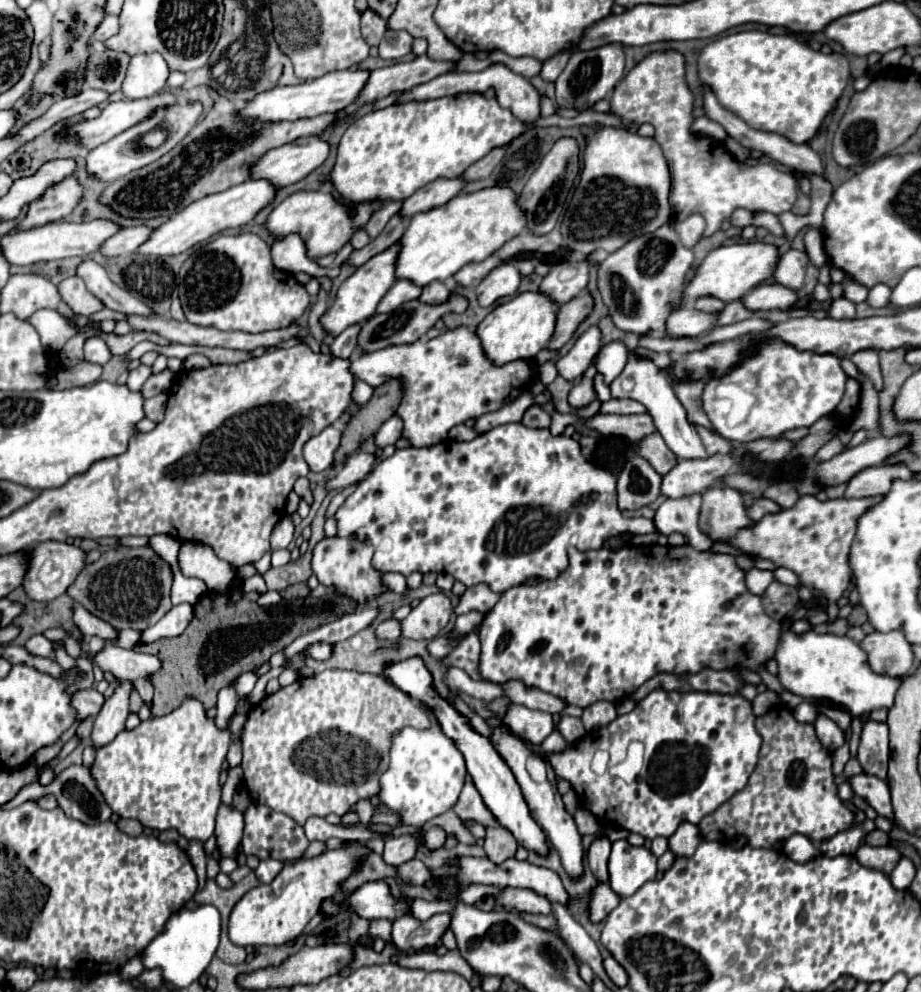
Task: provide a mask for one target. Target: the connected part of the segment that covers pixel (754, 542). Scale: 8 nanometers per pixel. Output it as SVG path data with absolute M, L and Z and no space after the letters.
M800 496L792 508L766 514L762 520L752 522L748 528L740 528L732 538L726 540L732 548L740 550L752 558L772 560L776 566L792 570L800 584L808 586L812 596L818 600L836 602L850 584L848 568L848 548L856 534L856 520L868 504L876 504L880 496L874 498L836 498L820 502L816 496Z

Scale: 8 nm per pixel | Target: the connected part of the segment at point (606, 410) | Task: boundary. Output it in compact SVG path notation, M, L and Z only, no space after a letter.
M608 400L602 404L602 414L646 414L646 406L636 400Z

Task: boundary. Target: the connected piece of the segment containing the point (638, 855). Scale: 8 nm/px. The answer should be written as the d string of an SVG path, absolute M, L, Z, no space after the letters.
M626 840L612 842L612 854L608 862L610 888L620 896L628 898L646 882L656 878L656 856L648 848L630 846Z

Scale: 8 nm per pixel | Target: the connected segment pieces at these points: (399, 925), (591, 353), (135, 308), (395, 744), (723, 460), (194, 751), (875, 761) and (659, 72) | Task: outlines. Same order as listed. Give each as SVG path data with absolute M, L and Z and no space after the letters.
M404 914L394 920L394 932L392 932L392 936L396 936L394 944L404 952L408 948L416 948L416 950L434 948L436 942L450 928L450 920L452 920L450 914L436 914L426 922L420 922Z
M590 326L584 334L576 338L570 352L556 362L558 374L564 376L566 380L580 378L586 372L586 368L592 364L598 350L600 350L600 328Z
M92 258L82 260L78 264L76 274L84 280L88 292L92 296L96 296L106 308L118 310L118 312L124 312L124 314L140 314L140 316L152 314L152 310L144 302L140 302L128 290L122 290L120 286L116 286L110 280L106 268L102 264L98 264L96 260L92 260Z
M432 718L430 728L418 730L412 726L400 728L390 738L390 764L380 776L380 802L396 812L400 822L396 826L416 826L422 828L424 822L444 814L454 808L458 794L466 780L464 754L458 750L456 742L442 732L442 726Z
M714 454L706 460L680 460L668 474L662 476L660 494L666 498L680 498L704 492L722 480L732 466L730 454Z
M188 698L178 710L142 722L134 730L124 730L116 740L96 752L92 766L92 776L98 788L104 792L110 808L122 818L136 818L142 826L152 830L174 828L180 836L188 840L206 842L214 834L214 820L221 804L222 786L218 782L222 772L222 762L226 760L230 732L220 730L212 718L206 716L202 704L194 698Z
M866 722L866 732L860 734L858 762L866 774L886 780L888 774L888 726Z
M658 50L658 52L650 52L648 56L644 56L614 88L612 96L610 96L610 110L614 116L618 116L624 124L652 124L654 126L654 140L660 144L666 160L668 160L668 168L670 168L670 176L672 176L672 192L670 192L670 204L674 210L676 220L686 220L690 214L702 214L706 220L706 232L704 236L712 236L714 232L720 230L722 222L726 218L732 216L732 212L736 208L746 208L752 212L772 212L772 214L780 214L786 212L794 206L796 202L796 192L798 192L798 182L794 176L786 174L784 170L780 170L776 164L764 162L764 164L740 164L724 146L724 142L718 142L714 138L708 136L698 136L692 132L692 108L694 108L694 94L686 84L684 78L686 72L686 60L684 54L678 50Z

